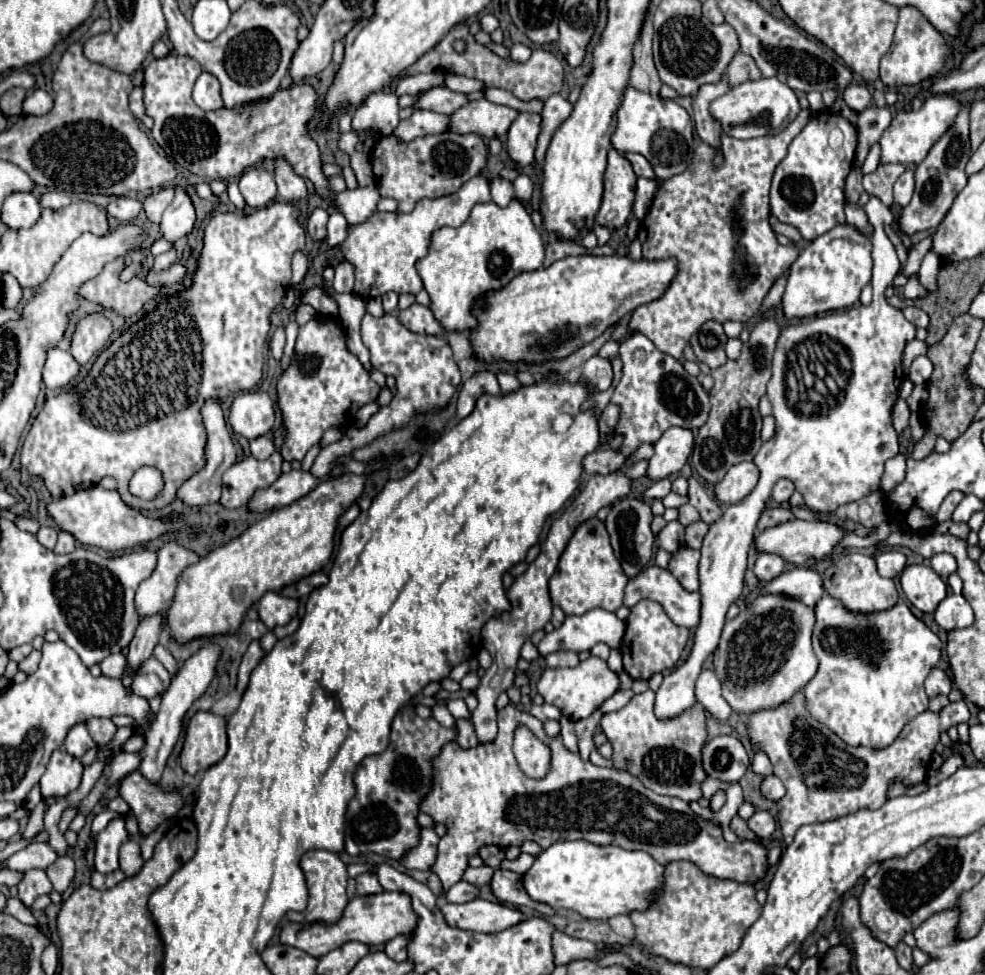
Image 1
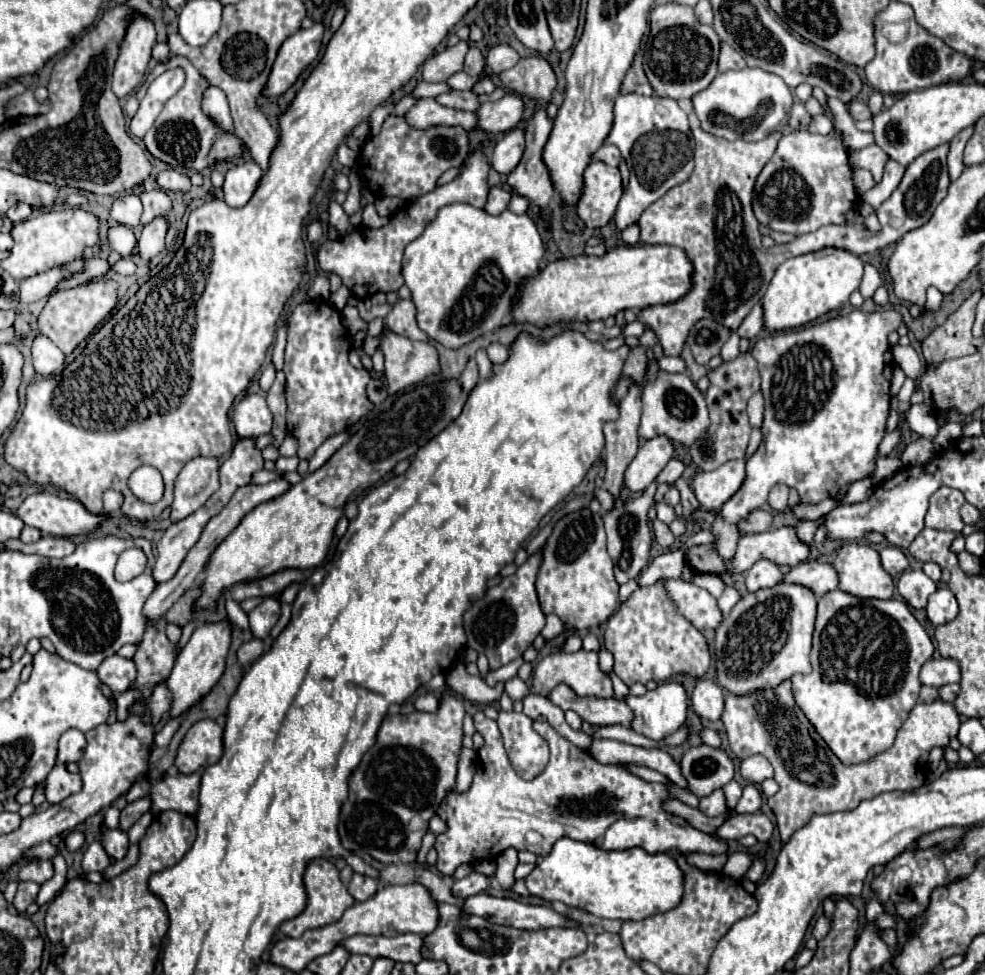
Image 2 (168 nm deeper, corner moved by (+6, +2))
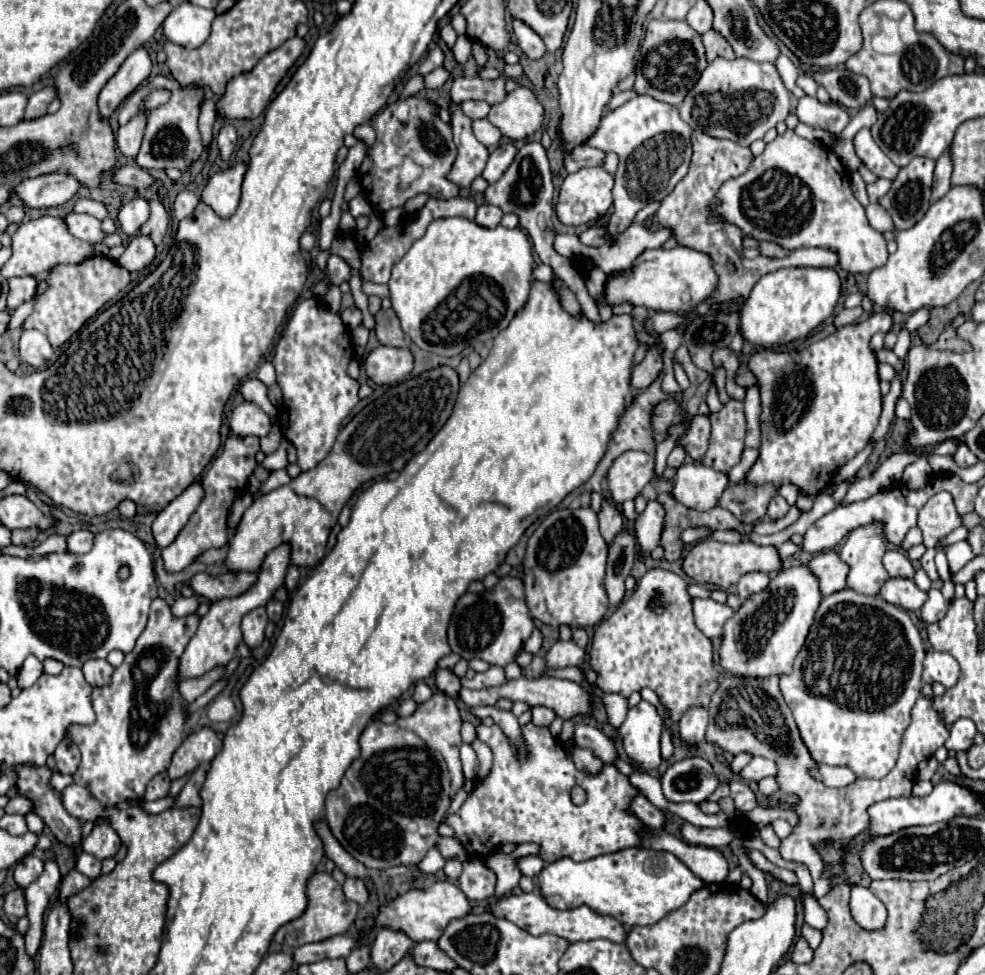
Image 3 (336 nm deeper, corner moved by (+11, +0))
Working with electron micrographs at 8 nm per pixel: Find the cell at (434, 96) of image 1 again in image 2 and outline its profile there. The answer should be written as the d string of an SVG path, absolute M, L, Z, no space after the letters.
M451 90L449 94L441 94L435 98L439 104L443 106L449 106L449 108L455 108L455 110L477 110L479 108L479 98L477 94L473 94L471 90L469 92L457 92L457 90Z

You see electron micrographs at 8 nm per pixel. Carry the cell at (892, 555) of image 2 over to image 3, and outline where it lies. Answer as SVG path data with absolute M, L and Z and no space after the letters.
M888 550L884 554L884 568L892 578L914 578L914 568L906 554L902 554L900 550Z

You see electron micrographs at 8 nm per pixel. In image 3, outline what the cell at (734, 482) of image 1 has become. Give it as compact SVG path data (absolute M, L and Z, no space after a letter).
M684 464L674 476L672 496L688 508L712 510L718 506L716 500L720 500L720 492L724 492L728 484L730 480L724 472L702 464Z

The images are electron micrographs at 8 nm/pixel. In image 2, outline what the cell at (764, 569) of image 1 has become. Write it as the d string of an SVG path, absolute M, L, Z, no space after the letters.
M759 560L753 568L745 574L745 586L749 592L757 592L761 588L771 588L783 580L783 574L777 564L769 560Z

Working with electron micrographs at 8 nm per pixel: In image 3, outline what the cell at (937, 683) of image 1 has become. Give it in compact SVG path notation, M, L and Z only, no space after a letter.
M928 652L924 658L924 672L922 682L934 684L940 682L946 688L952 688L960 676L960 668L956 658L946 652Z

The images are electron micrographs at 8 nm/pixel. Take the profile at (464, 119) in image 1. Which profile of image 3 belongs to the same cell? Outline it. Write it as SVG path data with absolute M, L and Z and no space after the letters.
M520 86L506 96L500 104L490 108L488 120L510 140L522 140L534 134L544 120L544 108L534 94Z

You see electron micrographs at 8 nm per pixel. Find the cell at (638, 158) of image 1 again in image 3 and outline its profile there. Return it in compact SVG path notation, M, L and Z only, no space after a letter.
M584 144L584 146L574 148L570 154L564 154L564 168L566 168L566 172L576 172L586 166L602 166L604 156L606 156L606 152L602 152L598 148L588 148Z

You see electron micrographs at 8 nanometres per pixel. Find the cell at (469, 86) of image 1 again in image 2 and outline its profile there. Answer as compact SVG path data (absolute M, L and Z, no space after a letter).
M501 44L501 46L495 46L495 48L489 50L489 56L487 56L487 68L485 68L483 72L485 72L485 76L501 74L503 70L513 68L517 62L519 62L519 54L517 54L511 46Z

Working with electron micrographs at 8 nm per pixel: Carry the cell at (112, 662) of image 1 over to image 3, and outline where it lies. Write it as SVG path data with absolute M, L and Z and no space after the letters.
M88 660L88 662L82 666L82 672L84 672L86 682L88 682L90 686L98 688L98 686L108 686L108 684L110 684L114 666L112 666L108 660Z

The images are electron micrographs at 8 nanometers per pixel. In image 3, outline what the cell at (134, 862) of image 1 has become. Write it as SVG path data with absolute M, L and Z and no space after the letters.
M98 824L90 832L90 836L82 840L82 850L96 856L98 860L104 860L104 858L114 858L120 844L122 844L120 836L108 824Z

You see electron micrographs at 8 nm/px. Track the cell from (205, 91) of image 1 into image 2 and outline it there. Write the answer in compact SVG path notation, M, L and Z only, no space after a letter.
M215 86L205 90L205 98L203 98L203 112L215 122L215 126L223 132L233 132L233 118L229 112L229 104L227 98L221 90L217 90Z

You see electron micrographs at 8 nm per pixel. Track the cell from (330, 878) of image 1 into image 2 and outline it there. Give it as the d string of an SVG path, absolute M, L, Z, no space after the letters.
M317 858L317 860L313 860L307 866L307 872L305 872L305 888L307 888L307 908L299 916L295 916L295 918L291 918L291 920L287 920L287 922L281 924L279 930L285 936L299 938L307 930L315 930L315 928L323 928L327 924L333 924L355 902L353 896L347 892L345 884L339 880L337 868L329 860L323 860L323 858Z

